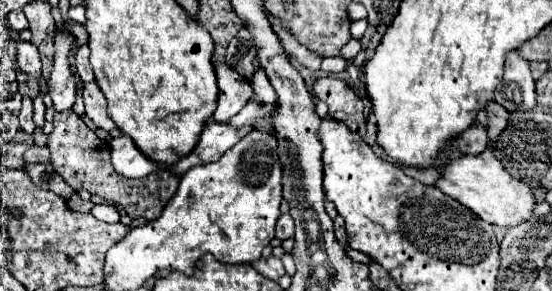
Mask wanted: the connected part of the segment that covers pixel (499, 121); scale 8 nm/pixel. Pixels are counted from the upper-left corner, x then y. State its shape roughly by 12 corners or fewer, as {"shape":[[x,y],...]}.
{"shape":[[490,101],[484,111],[490,141],[504,131],[508,111],[496,101]]}

